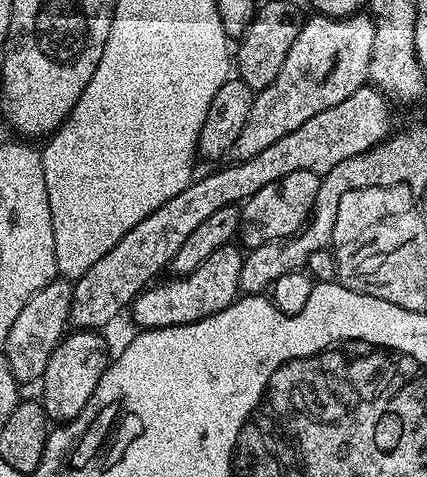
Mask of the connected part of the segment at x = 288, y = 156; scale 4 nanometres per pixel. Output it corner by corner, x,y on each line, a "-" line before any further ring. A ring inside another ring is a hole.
360,86
347,96
347,100
335,104
335,108
318,112
307,120
307,124
299,124
295,132
287,132
287,136
275,140
271,148
263,148
259,156
233,162
202,178
200,175
190,182
187,189
179,192
179,196
171,196
167,204
140,220
105,256
96,260
81,278
72,283
70,323
83,330
100,331
105,328
101,326
119,317
124,306
125,309
132,307
134,298
158,277
156,274
160,270
168,267
175,252
183,248
187,236
191,236
191,232
195,232
207,216
219,212
219,208
244,204
248,198
255,196
255,192
259,192
259,188
267,188
267,184
283,180
283,176
291,176
291,172
302,170
315,172
318,176
331,172
335,164
343,164
343,160
351,160
351,156
359,156
384,142
394,129
392,108
390,99
376,86

